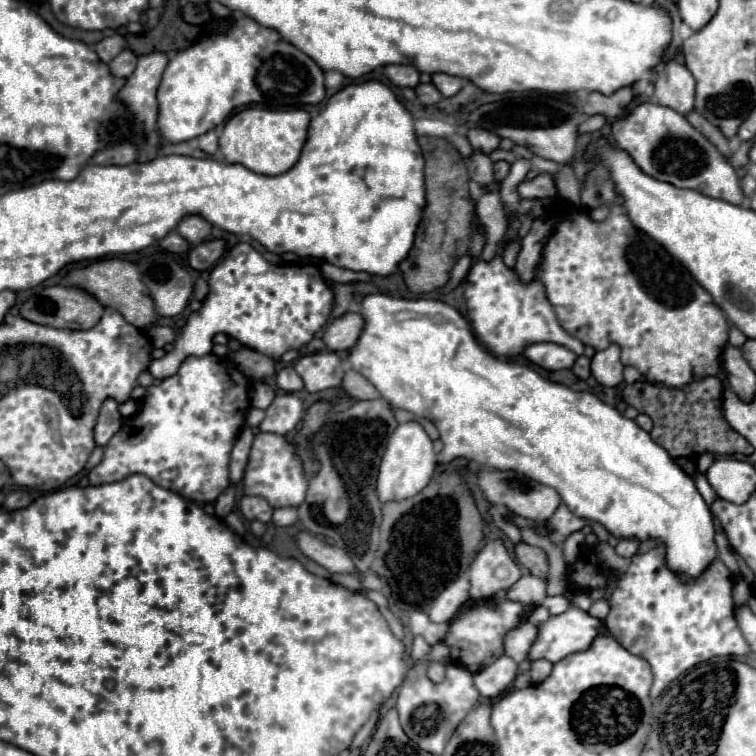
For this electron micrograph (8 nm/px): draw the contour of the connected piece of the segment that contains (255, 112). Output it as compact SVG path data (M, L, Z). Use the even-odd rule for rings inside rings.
M248 107L229 118L219 138L219 148L227 162L243 164L257 174L283 174L287 172L301 154L303 142L307 140L309 114L305 110L273 110Z

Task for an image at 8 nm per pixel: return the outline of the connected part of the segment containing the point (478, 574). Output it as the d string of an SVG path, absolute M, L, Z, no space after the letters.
M501 540L489 542L475 558L469 570L469 598L483 600L491 598L507 586L515 584L521 578L523 570L515 558L507 552Z

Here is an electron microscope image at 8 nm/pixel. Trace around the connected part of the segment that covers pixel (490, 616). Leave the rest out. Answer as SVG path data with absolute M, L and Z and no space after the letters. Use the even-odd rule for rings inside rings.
M499 602L499 610L491 610L491 606L483 604L473 608L463 608L449 624L449 634L445 638L445 644L451 648L453 662L465 666L471 672L491 664L501 654L503 634L515 628L521 620L523 618L519 618L519 606L515 606L515 602Z

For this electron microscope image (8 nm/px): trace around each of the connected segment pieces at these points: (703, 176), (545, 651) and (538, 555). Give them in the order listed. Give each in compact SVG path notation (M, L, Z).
M651 100L641 102L627 116L611 124L611 136L619 150L627 152L631 160L651 178L673 184L677 188L691 188L729 204L743 202L739 178L731 162L699 130L695 130L683 114L675 112L673 108Z
M571 606L567 612L549 616L537 626L537 636L527 660L535 662L543 658L559 662L559 658L591 646L591 638L595 638L595 634L607 634L603 622Z
M527 544L515 546L515 556L523 568L527 568L533 576L545 578L547 576L547 556L541 548L533 548Z

